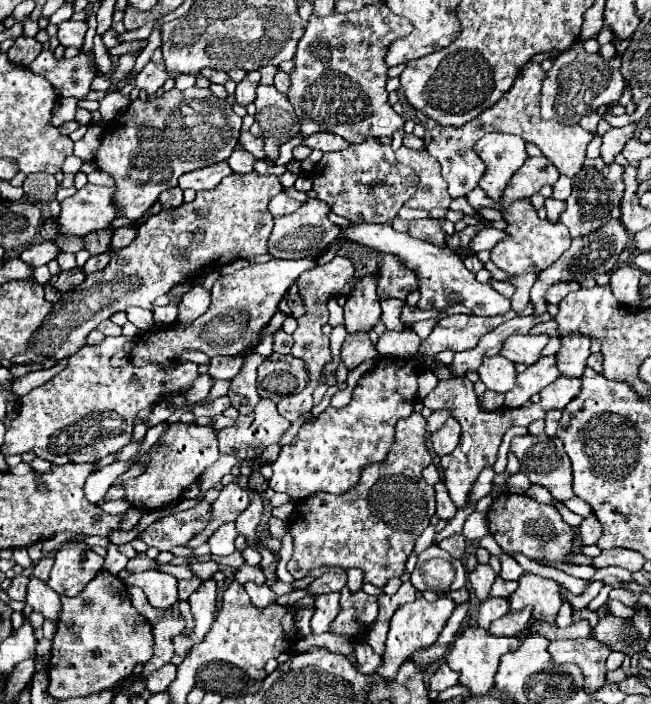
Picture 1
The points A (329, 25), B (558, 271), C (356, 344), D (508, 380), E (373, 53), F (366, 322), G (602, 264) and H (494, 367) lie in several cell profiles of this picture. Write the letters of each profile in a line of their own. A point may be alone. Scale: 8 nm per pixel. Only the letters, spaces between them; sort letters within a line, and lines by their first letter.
A E
B G
C
D H
F

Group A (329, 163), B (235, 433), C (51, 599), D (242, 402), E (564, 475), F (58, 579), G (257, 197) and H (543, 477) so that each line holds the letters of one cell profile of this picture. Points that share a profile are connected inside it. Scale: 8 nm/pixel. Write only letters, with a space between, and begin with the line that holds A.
A
B
C
D
E H
F
G

